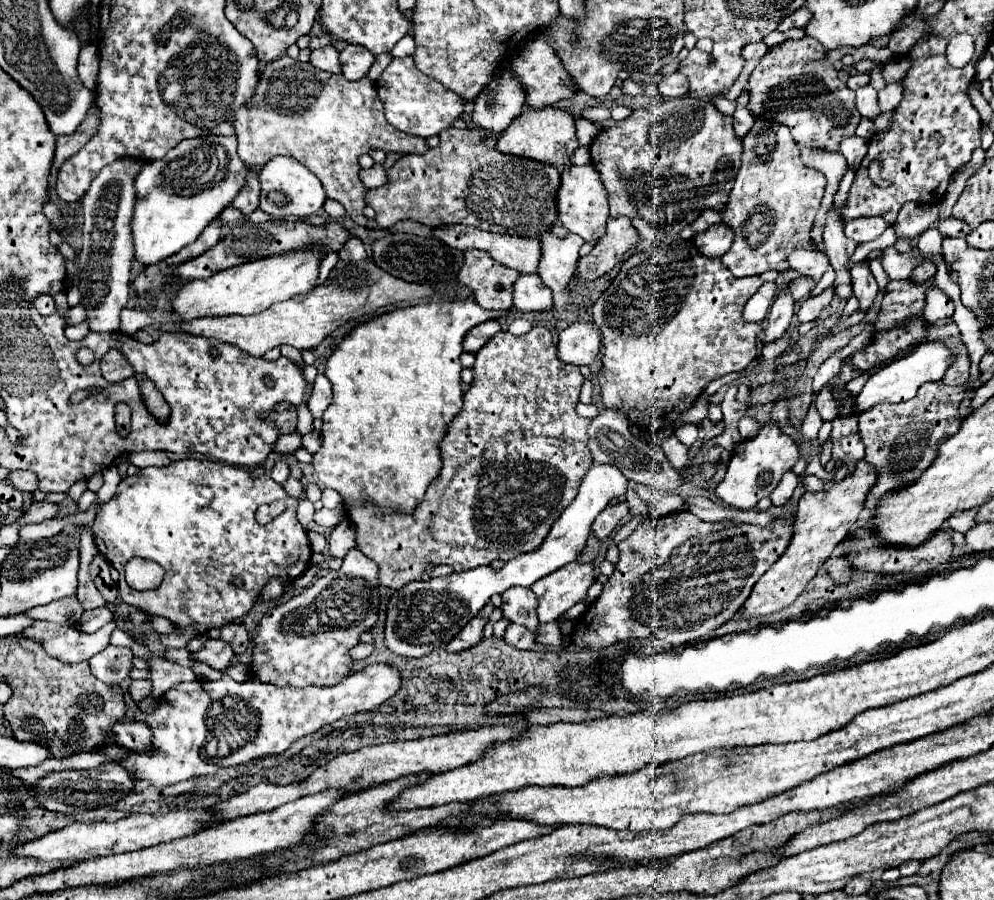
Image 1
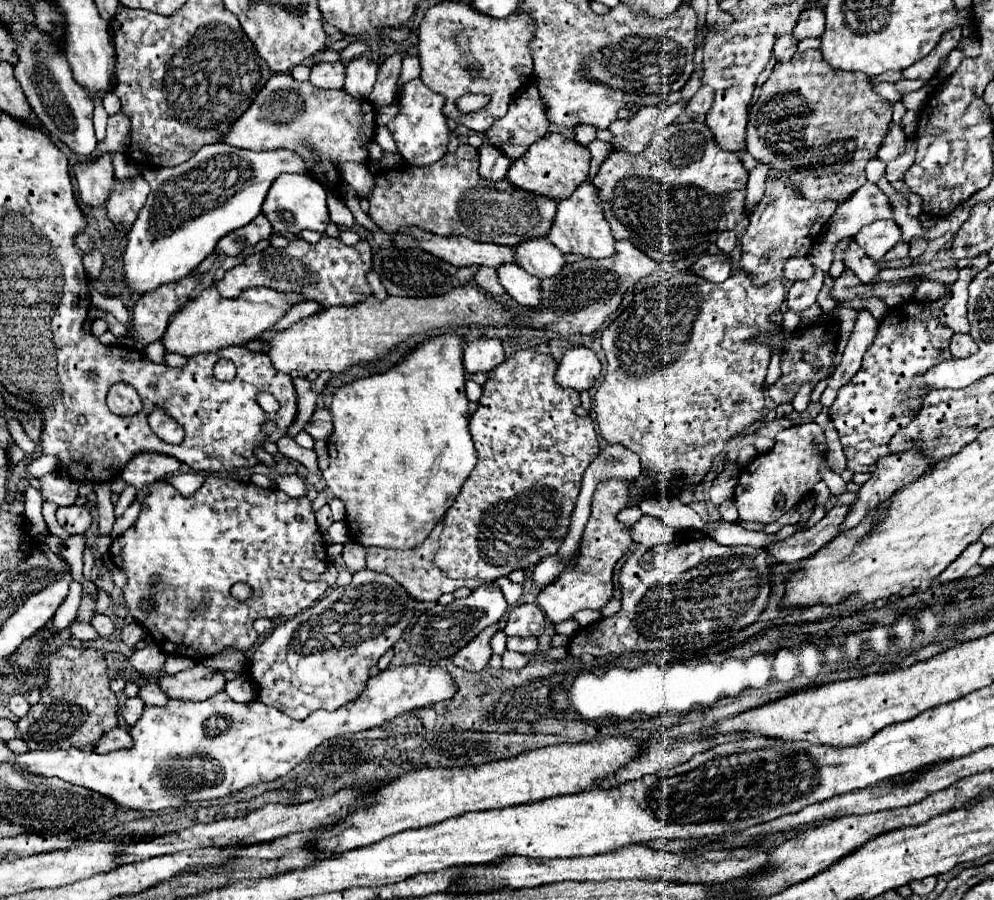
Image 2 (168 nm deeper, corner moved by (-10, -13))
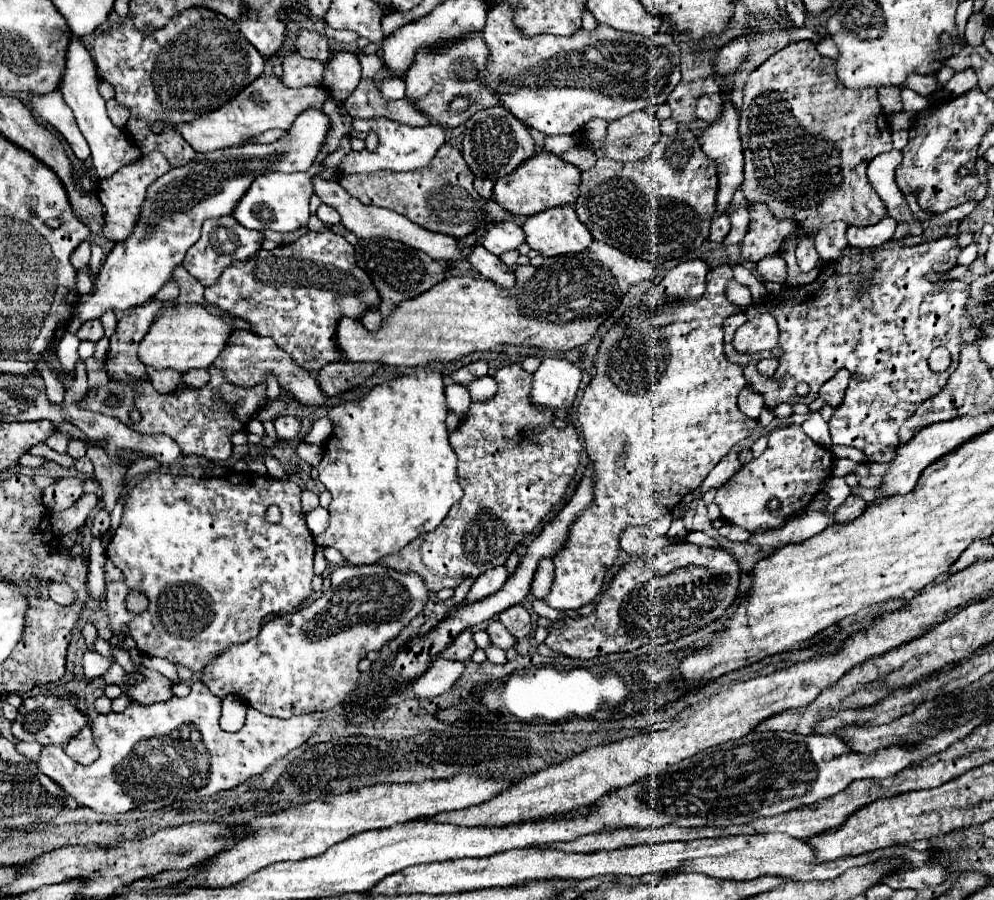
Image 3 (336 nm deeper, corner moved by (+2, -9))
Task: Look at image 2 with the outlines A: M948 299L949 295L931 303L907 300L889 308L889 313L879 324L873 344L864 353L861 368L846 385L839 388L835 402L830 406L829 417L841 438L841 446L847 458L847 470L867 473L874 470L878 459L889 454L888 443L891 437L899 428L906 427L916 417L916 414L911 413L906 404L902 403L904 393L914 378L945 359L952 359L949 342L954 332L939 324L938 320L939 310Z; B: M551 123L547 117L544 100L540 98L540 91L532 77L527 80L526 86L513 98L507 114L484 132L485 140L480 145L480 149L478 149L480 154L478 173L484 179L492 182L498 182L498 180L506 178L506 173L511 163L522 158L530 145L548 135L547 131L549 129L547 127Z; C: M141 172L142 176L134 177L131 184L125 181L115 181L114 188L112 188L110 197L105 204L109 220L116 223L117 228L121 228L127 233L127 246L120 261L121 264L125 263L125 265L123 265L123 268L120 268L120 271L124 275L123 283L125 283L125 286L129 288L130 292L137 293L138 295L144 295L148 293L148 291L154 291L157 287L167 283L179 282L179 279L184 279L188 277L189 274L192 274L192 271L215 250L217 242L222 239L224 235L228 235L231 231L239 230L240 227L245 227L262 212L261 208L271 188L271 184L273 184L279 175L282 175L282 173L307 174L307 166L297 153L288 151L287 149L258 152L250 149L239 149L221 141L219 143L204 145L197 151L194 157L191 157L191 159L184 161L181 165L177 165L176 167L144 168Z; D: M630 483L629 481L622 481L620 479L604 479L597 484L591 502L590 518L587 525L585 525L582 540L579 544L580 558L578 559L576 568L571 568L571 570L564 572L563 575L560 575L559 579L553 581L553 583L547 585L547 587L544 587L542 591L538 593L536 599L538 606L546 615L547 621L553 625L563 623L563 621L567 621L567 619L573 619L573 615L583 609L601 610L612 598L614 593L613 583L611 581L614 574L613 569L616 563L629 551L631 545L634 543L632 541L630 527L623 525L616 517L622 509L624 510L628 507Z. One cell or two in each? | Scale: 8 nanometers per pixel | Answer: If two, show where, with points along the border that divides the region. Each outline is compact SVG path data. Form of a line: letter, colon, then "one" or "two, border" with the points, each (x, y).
A: one
B: two, border (485, 139), (487, 138), (497, 146), (512, 161)
C: two, border (142, 175), (148, 184), (149, 191), (145, 202), (126, 232)
D: one

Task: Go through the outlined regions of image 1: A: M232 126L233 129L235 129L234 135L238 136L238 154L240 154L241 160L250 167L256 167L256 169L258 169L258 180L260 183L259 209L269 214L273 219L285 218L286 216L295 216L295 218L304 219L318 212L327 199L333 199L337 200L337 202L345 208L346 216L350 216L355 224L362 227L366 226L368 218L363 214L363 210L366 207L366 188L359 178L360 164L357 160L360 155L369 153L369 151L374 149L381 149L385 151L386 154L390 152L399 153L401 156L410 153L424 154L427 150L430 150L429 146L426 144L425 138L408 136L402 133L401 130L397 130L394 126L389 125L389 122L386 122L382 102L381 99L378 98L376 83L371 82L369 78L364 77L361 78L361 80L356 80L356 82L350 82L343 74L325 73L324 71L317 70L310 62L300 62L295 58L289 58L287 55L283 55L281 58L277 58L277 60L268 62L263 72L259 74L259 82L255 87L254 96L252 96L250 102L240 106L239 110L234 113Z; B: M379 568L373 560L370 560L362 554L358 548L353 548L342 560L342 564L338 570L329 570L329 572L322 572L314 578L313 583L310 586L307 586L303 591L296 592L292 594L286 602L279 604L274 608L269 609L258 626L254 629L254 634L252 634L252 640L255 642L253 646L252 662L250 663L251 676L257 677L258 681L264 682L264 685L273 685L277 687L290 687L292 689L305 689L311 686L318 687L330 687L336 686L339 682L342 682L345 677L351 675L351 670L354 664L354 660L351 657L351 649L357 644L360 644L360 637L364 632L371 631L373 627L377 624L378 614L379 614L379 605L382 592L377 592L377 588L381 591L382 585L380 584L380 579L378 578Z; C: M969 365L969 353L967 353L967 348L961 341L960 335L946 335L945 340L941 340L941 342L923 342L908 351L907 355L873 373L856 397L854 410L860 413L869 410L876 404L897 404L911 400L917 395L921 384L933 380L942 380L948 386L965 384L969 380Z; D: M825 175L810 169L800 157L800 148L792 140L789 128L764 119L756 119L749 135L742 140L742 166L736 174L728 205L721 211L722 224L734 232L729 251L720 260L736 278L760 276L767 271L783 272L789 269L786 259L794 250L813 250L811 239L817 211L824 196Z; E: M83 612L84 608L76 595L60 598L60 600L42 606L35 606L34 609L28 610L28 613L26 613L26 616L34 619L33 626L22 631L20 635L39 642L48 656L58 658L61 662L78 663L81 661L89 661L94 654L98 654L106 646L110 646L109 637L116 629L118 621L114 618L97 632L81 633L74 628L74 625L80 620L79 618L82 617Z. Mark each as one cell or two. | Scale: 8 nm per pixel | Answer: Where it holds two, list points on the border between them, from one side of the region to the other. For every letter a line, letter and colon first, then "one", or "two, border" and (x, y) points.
A: two, border (258, 169), (273, 156), (292, 156), (320, 181), (327, 198)
B: one
C: two, border (940, 342), (943, 342), (955, 353), (955, 359), (944, 373), (942, 379)
D: one
E: two, border (34, 620), (48, 620), (73, 625)

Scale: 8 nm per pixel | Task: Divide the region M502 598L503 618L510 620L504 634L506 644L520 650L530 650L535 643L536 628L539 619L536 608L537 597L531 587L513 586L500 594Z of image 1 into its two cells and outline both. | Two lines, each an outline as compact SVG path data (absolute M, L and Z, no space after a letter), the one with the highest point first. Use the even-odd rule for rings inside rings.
M513 586L500 595L503 618L524 626L535 635L540 622L536 611L538 600L531 587Z
M510 622L505 630L504 641L506 644L520 650L530 650L535 643L535 635L524 626Z

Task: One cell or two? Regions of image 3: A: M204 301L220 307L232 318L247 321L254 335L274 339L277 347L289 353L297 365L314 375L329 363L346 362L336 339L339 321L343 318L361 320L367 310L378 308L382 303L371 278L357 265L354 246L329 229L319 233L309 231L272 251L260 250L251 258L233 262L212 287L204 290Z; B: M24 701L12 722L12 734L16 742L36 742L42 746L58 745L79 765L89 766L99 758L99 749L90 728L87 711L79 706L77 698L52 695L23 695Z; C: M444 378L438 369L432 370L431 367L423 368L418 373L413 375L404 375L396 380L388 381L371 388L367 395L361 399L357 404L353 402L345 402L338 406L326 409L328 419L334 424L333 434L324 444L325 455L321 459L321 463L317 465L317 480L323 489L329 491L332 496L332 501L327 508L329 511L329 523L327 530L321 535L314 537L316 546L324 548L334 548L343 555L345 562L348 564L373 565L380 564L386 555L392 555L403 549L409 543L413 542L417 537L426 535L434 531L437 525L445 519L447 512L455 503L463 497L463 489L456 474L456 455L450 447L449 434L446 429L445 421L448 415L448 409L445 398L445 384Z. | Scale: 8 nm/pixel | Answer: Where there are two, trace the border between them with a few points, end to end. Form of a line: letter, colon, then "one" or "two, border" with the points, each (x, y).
A: one
B: two, border (89, 726), (84, 726), (63, 746)
C: one

